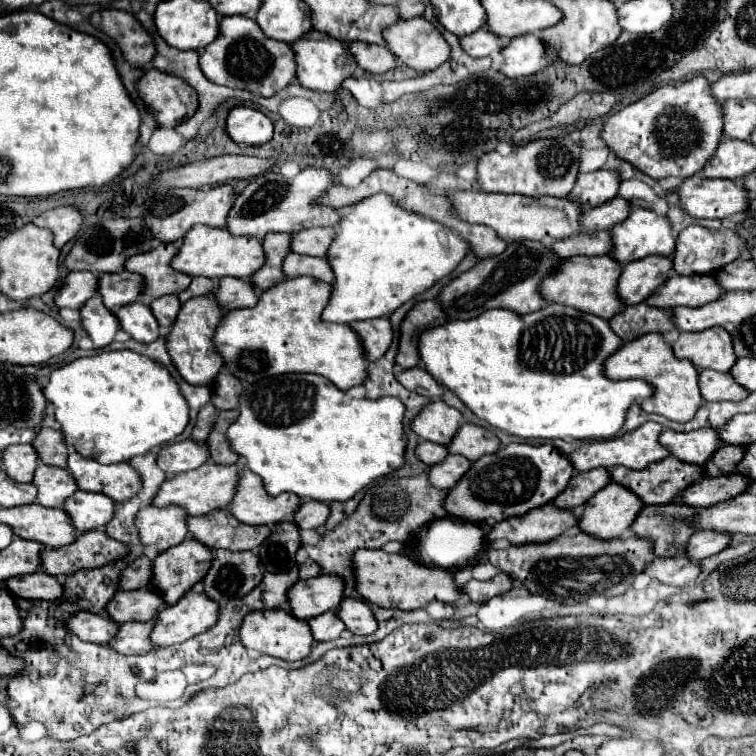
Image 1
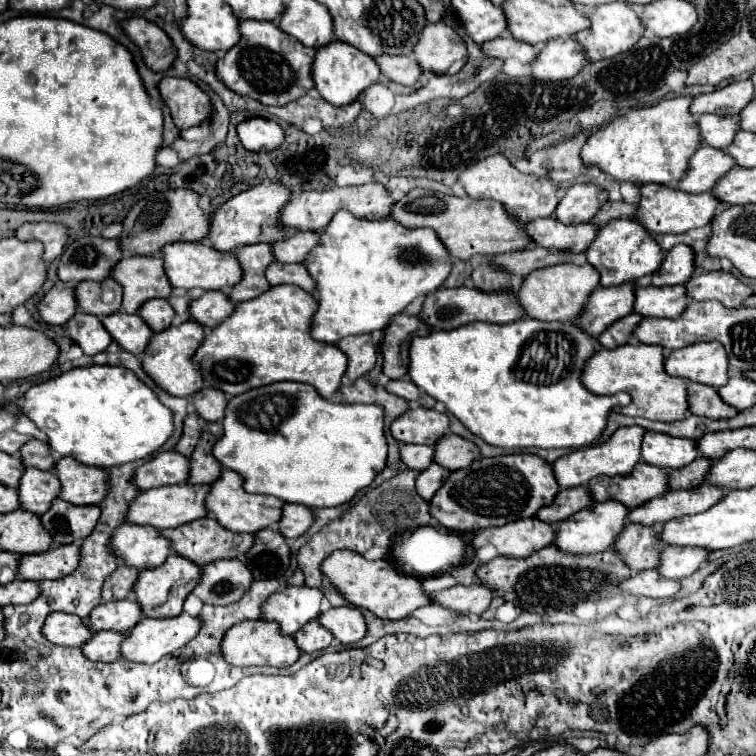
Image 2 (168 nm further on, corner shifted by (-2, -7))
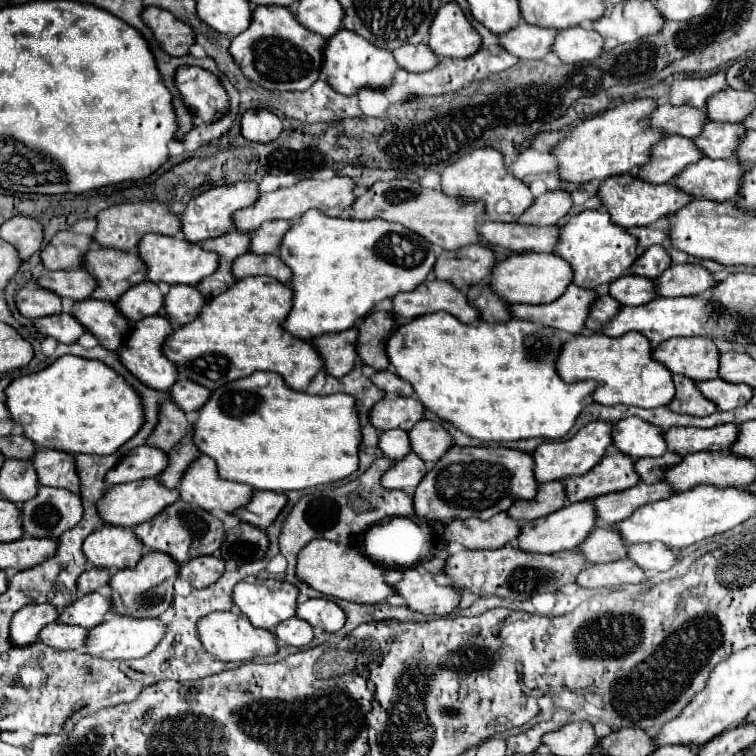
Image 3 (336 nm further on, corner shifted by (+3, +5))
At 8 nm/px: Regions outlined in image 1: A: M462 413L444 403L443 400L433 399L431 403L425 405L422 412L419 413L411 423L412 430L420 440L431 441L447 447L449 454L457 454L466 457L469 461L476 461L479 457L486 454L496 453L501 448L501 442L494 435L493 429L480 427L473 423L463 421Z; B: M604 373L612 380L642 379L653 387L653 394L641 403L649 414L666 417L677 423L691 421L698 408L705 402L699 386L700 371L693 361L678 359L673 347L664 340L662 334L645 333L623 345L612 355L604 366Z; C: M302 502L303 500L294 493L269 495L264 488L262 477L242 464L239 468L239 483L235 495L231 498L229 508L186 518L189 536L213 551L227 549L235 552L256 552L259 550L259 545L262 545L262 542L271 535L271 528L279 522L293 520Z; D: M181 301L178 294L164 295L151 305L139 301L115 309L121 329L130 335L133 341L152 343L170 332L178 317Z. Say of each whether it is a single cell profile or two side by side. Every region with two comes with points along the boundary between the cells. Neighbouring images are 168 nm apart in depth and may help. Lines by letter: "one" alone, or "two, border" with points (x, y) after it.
A: two, border (463, 421), (455, 434), (447, 446)
B: one
C: two, border (228, 509), (237, 520), (251, 525), (264, 524), (270, 528)
D: two, border (149, 306), (156, 320), (162, 333)

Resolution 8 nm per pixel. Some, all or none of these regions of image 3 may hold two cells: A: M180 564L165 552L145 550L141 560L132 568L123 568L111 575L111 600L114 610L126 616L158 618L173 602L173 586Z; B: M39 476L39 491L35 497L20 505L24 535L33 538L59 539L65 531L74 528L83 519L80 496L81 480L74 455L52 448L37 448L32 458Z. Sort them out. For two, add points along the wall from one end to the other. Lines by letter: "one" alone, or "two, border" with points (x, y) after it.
A: one
B: two, border (40, 485), (63, 487), (68, 491), (79, 493)

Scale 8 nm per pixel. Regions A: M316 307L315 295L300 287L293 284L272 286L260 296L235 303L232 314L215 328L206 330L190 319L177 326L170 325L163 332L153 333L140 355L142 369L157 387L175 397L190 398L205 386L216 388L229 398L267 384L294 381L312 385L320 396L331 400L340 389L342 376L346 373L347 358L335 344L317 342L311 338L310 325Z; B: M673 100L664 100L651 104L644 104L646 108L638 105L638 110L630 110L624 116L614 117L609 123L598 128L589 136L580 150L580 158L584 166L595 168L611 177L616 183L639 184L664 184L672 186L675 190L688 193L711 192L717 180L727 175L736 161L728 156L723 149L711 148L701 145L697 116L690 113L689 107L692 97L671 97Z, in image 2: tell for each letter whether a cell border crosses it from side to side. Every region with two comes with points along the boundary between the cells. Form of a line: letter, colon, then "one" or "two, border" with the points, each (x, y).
A: two, border (206, 330), (198, 347), (191, 355), (191, 358), (198, 366), (198, 371), (204, 385)
B: two, border (701, 145), (691, 154), (683, 176), (672, 186)

